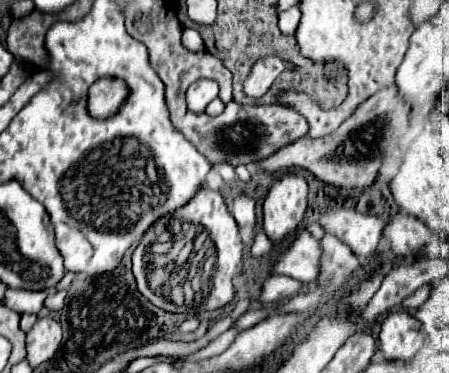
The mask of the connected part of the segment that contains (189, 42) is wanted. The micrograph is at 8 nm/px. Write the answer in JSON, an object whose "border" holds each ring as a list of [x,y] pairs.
{"border":[[[193,28],[185,30],[185,32],[183,32],[183,46],[185,46],[187,50],[191,50],[191,52],[199,52],[199,50],[203,50],[203,40],[201,40],[199,32],[193,30]]]}

